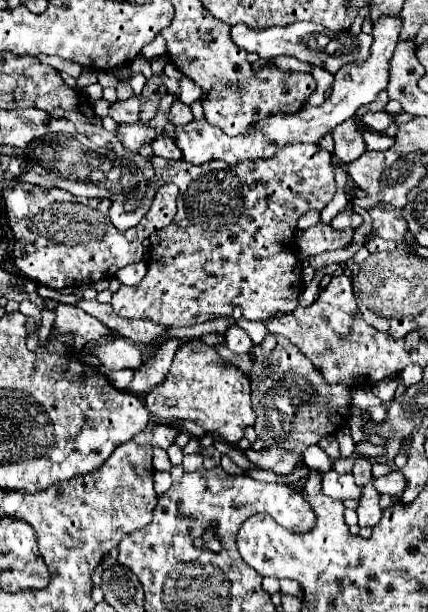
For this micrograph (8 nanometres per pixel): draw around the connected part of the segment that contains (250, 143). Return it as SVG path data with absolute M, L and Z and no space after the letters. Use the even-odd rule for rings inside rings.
M379 17L373 25L373 47L369 61L361 67L353 69L341 69L341 73L335 75L335 89L333 95L319 107L303 107L297 113L277 113L271 117L265 117L261 121L253 123L251 133L241 135L241 137L229 137L221 129L213 127L207 123L207 119L193 119L187 123L187 127L177 127L175 129L175 141L177 147L183 151L183 159L191 161L195 165L213 161L213 159L223 159L229 165L237 165L247 159L261 159L261 157L271 157L277 153L277 149L289 145L289 143L319 143L319 139L333 131L341 121L355 117L355 111L377 99L377 95L387 87L389 81L389 61L393 57L395 45L399 41L401 33L401 17Z

